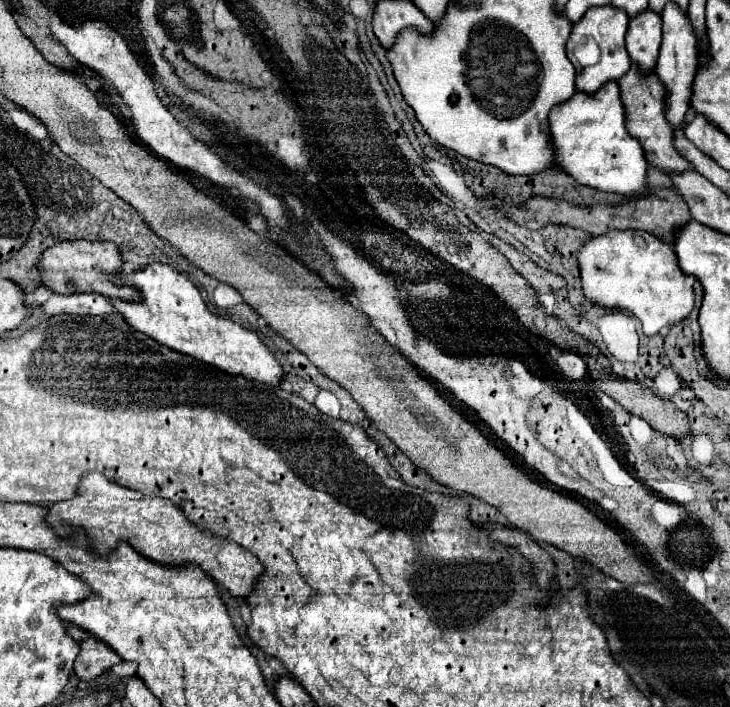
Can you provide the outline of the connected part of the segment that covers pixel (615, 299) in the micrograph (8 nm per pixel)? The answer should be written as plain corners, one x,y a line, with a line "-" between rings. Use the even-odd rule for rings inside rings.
607,232
605,236
595,236
587,240
579,252
577,252
577,262
579,262
579,272
581,272
581,282
583,282
583,292
585,298
603,306
603,308
617,308
617,310
627,310
633,316
637,316
643,324
643,332
647,336
659,334
665,326
675,326
681,324
687,314
693,310
693,284
695,276
689,276
681,272
677,264
677,256
669,244
657,240
653,234
643,232
641,234
645,240
645,246
635,246
633,238
635,232

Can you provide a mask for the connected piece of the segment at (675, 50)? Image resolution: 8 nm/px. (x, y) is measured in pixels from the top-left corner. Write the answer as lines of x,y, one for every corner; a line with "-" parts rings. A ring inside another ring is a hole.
665,4
665,12
661,12
663,18
663,44
659,50
655,72
661,78
661,82
667,88
667,120
673,128
677,128
683,120
685,110
689,110
689,96
691,96
691,84
697,74
697,36
693,32
693,26
689,24
687,12
681,12
677,4

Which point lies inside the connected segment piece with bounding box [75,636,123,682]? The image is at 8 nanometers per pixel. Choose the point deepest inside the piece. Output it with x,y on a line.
96,657

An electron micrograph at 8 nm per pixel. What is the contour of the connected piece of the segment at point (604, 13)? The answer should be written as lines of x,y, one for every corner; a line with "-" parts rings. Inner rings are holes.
601,6
601,8
589,8
589,12
577,22
573,24
573,30
571,30
571,36
567,40
567,54
569,54
569,60
575,64
575,70
577,70
577,80
575,80
575,86
577,90
581,92
597,92
597,88
601,88
605,82
609,80
619,80
629,68
631,68
631,60
629,60
629,54
625,50
625,32
627,32
627,24
629,24
629,16
625,16
625,12
621,12
621,8
613,8
613,6
-
585,34
589,34
599,50
601,50
601,60
595,64
595,66
589,66
589,68
583,68
579,66
579,62
575,60
573,56
573,46
577,42
581,42
585,38

